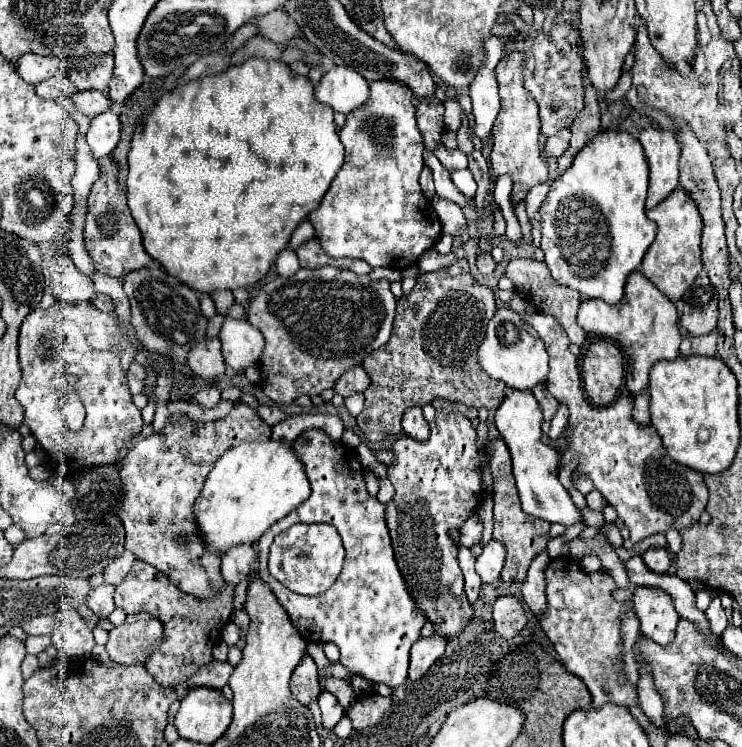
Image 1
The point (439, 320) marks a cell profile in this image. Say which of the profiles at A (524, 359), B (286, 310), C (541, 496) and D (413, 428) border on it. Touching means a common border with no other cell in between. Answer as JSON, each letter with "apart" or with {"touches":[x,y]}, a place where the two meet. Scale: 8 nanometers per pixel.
{"A":{"touches":[478,357]},"B":{"touches":[389,336]},"C":{"touches":[502,401]},"D":{"touches":[403,414]}}

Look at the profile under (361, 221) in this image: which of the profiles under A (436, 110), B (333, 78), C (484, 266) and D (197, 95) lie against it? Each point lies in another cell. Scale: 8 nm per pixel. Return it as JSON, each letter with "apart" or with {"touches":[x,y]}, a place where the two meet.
{"A":{"touches":[418,127]},"B":{"touches":[365,100]},"C":"apart","D":{"touches":[335,174]}}

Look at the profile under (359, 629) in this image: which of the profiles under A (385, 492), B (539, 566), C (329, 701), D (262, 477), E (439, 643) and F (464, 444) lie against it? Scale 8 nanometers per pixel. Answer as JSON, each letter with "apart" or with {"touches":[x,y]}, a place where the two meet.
{"A":{"touches":[379,501]},"B":"apart","C":"apart","D":{"touches":[301,502]},"E":{"touches":[409,658]},"F":{"touches":[400,567]}}

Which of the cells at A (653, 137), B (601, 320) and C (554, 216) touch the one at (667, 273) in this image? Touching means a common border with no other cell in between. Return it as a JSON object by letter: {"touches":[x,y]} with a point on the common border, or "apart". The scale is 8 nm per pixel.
{"A":{"touches":[664,199]},"B":{"touches":[656,286]},"C":{"touches":[652,241]}}

